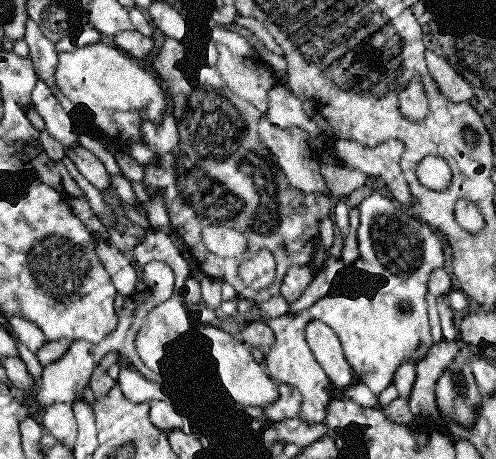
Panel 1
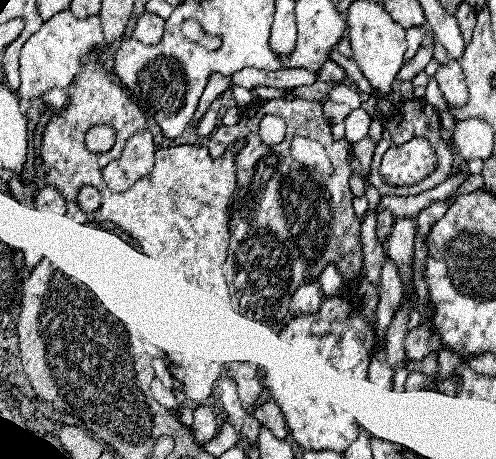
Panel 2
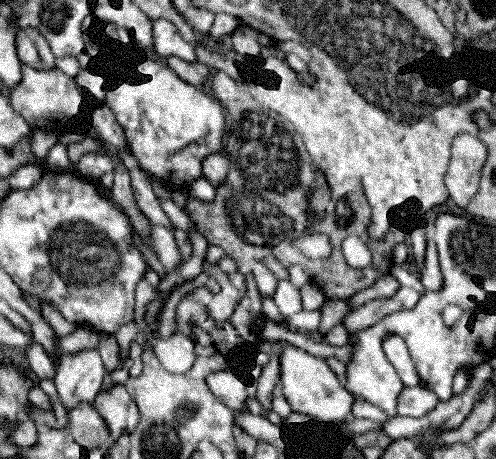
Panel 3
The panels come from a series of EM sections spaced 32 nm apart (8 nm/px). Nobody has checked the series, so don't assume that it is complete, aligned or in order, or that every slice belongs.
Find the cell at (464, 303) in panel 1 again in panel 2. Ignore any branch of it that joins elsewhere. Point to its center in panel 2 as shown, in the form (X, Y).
(163, 8)

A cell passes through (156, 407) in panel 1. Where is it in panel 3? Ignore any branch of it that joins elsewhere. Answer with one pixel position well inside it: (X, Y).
(229, 389)

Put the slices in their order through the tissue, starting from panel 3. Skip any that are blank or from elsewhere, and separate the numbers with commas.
3, 2, 1

